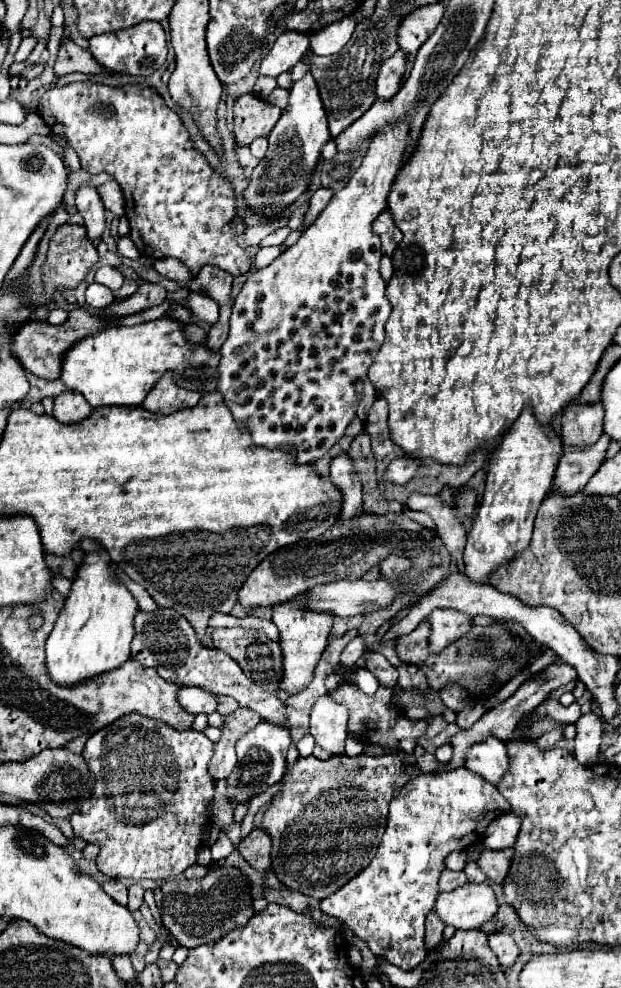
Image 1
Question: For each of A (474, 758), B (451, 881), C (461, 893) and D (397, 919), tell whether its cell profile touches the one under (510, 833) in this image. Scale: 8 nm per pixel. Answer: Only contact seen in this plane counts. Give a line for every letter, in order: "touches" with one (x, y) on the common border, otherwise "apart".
A: apart
B: apart
C: apart
D: touches (490, 822)

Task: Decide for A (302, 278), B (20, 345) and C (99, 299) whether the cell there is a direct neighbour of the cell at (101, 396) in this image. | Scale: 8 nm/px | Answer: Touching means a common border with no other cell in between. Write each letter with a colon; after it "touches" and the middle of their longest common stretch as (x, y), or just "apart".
A: touches (217, 370)
B: touches (73, 343)
C: apart

